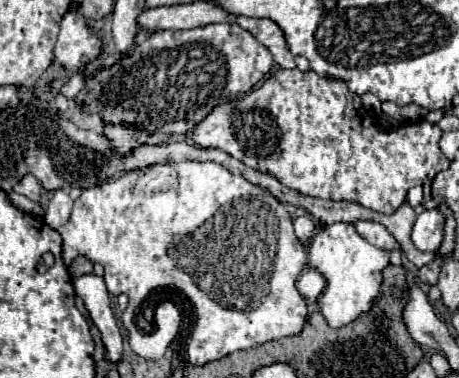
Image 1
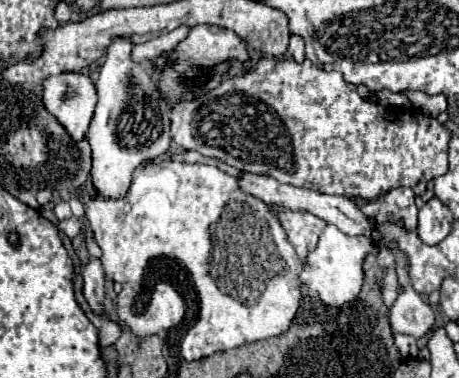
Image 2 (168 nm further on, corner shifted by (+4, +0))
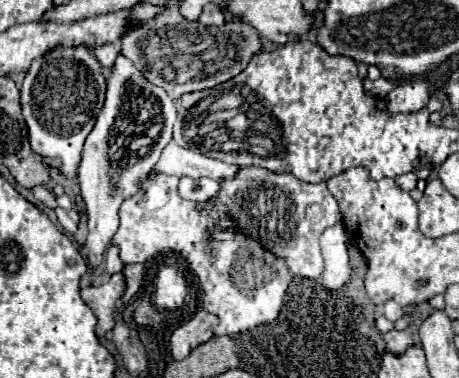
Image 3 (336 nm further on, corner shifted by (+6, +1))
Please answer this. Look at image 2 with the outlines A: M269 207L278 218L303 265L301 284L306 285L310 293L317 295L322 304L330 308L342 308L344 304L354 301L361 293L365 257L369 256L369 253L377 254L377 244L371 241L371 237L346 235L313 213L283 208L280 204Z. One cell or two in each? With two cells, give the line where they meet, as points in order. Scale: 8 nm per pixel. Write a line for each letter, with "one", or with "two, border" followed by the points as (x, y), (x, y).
A: two, border (328, 225), (322, 230), (315, 247), (307, 255), (304, 266)

